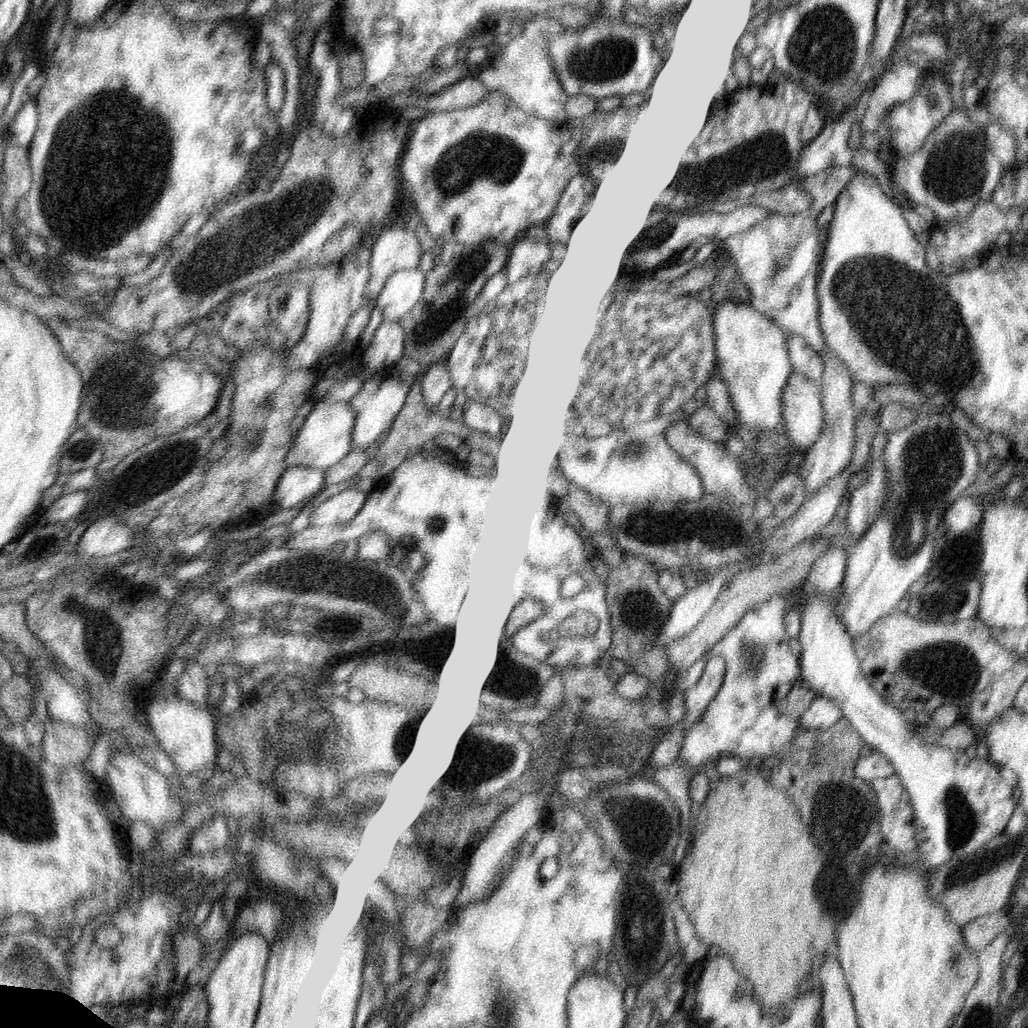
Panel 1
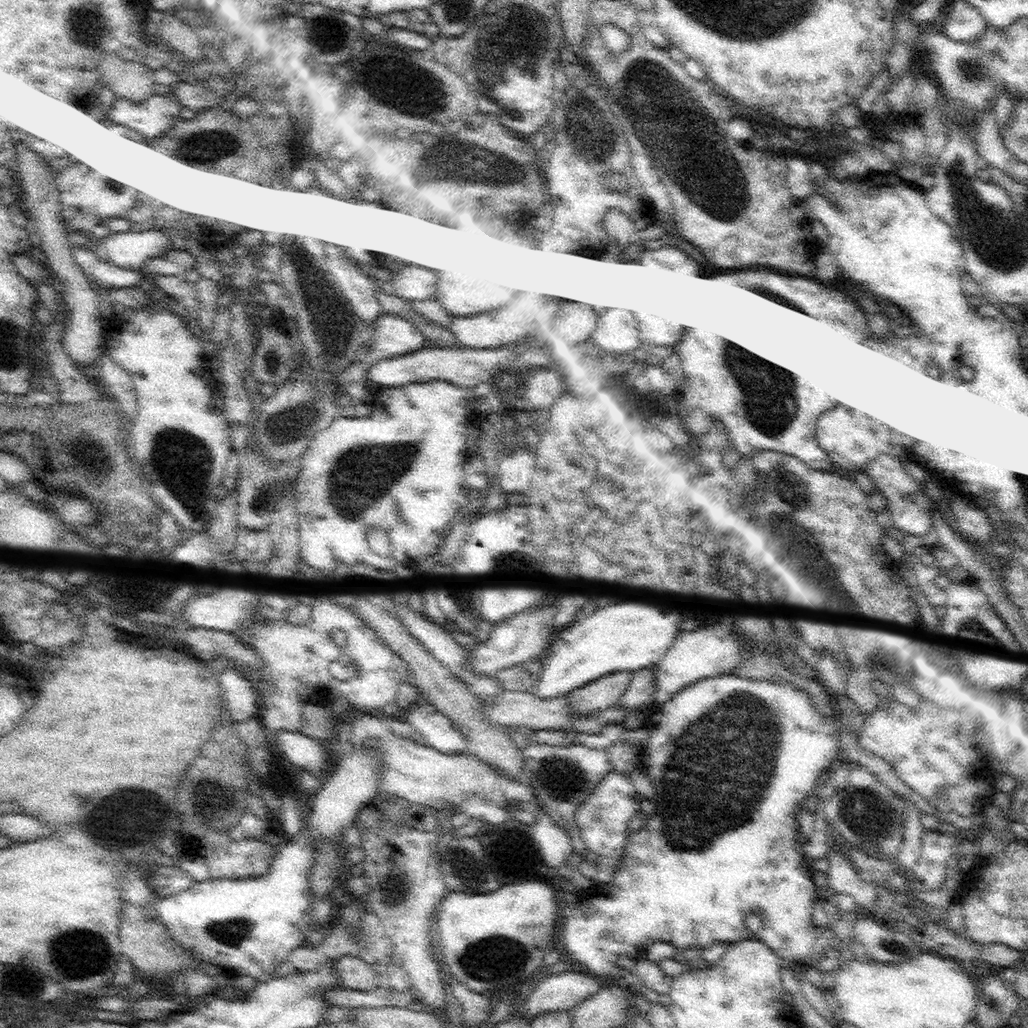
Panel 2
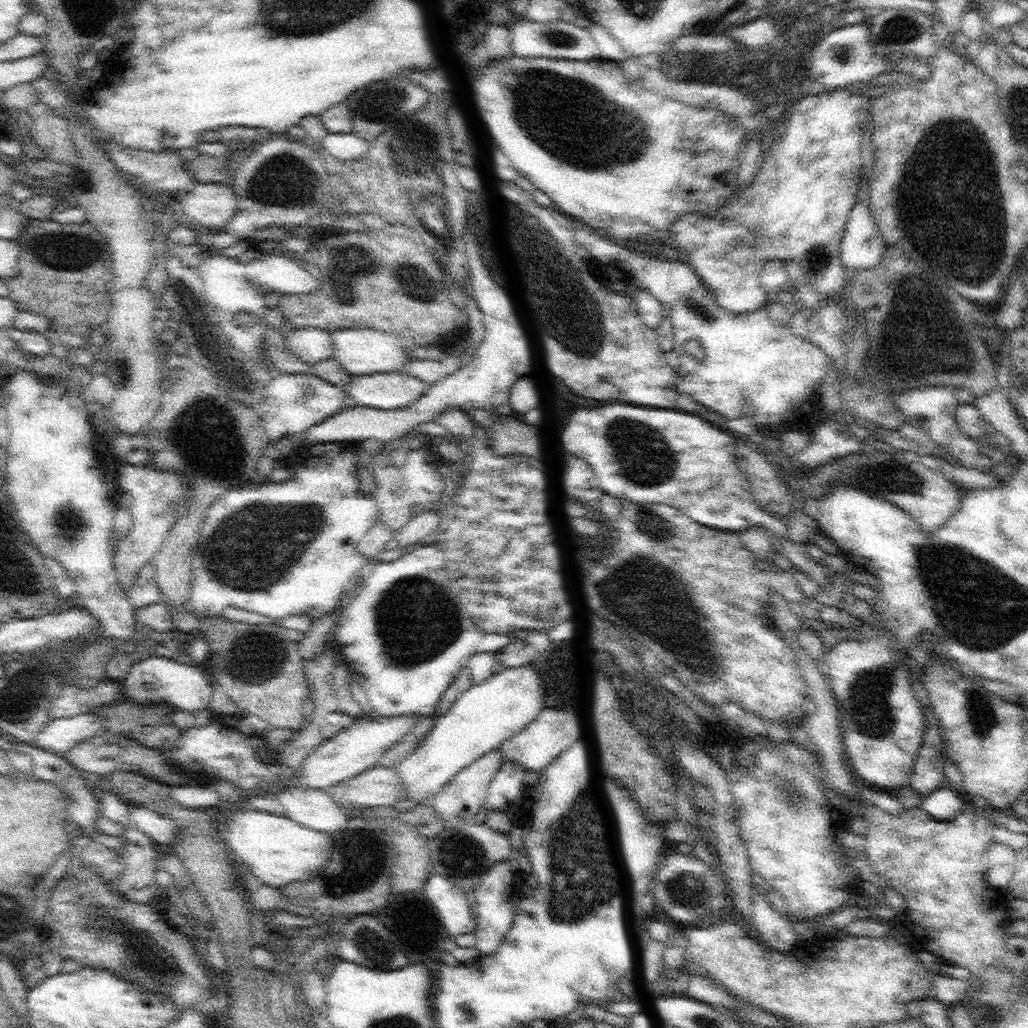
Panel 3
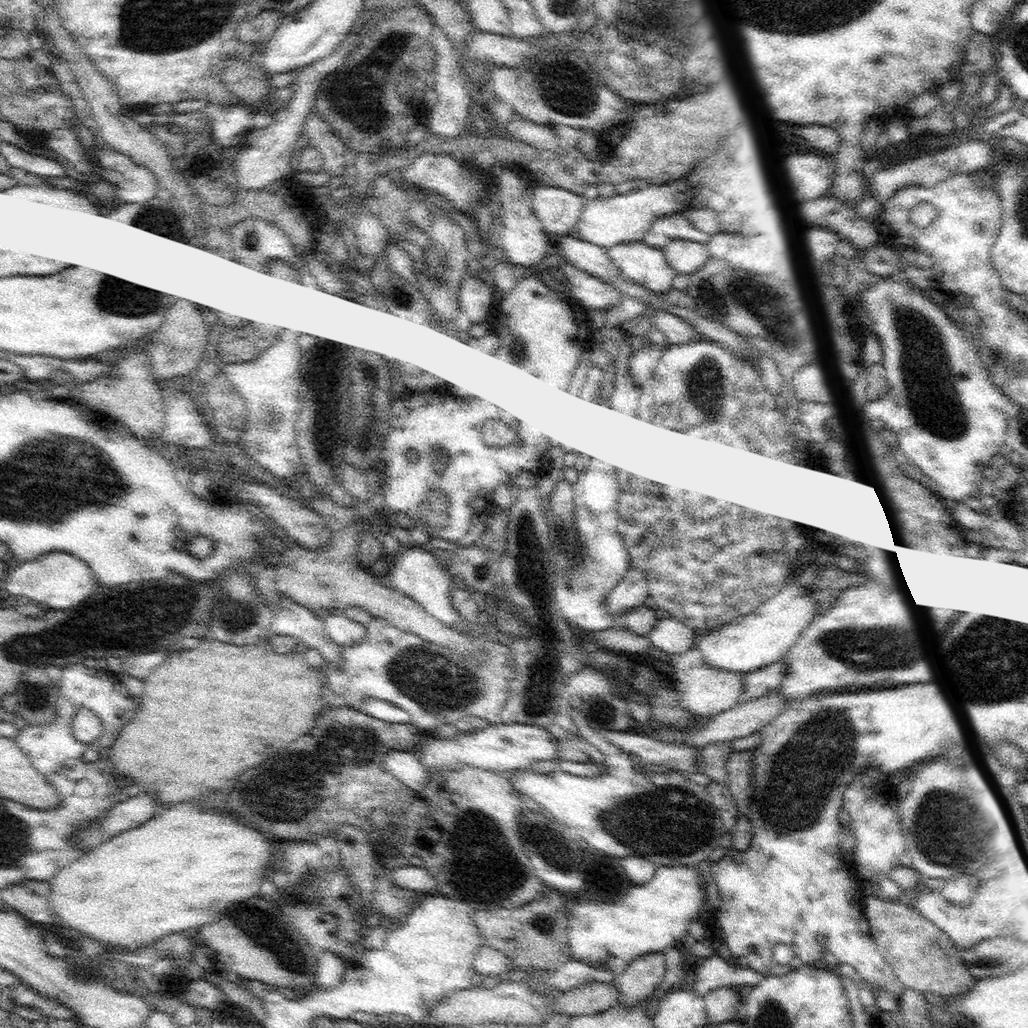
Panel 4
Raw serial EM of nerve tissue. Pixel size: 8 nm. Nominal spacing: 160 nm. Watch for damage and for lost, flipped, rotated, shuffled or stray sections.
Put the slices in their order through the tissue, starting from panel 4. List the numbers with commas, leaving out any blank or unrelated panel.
4, 1, 2, 3

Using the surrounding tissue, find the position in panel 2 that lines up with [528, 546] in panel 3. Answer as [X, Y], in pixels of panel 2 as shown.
[619, 525]

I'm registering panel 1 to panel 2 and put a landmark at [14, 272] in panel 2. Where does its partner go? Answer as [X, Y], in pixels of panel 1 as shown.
[234, 898]

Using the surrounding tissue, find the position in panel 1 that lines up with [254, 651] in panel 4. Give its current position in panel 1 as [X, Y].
[693, 816]

